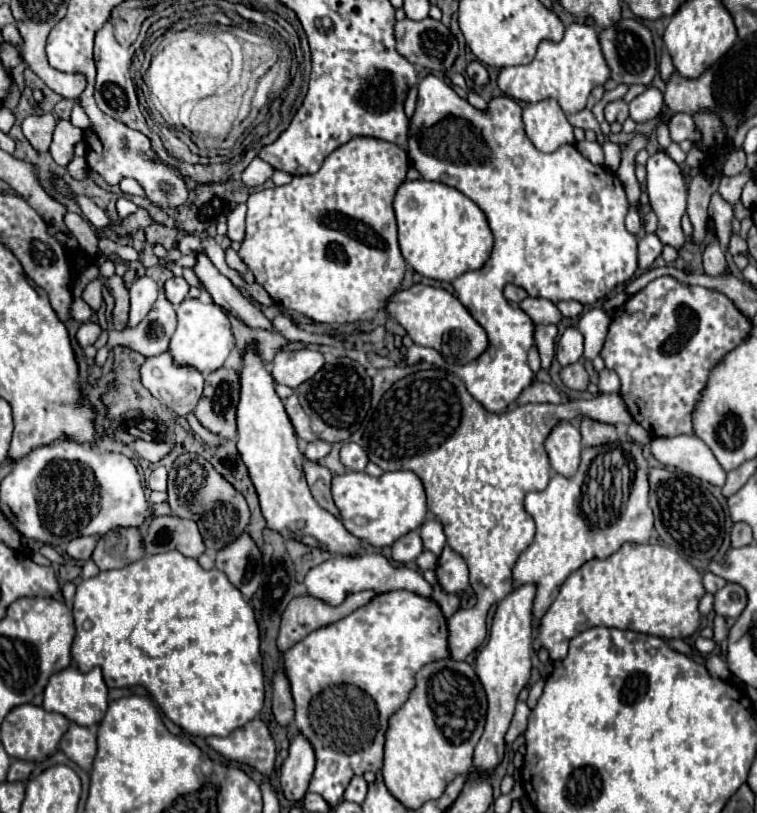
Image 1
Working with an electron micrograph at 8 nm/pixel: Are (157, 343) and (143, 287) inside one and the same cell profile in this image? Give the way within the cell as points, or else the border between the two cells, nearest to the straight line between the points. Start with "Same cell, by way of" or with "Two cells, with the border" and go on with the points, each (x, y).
Two cells, with the border (128, 327), (138, 327), (138, 324), (146, 319), (150, 310), (154, 307), (154, 302), (156, 302), (161, 289)

